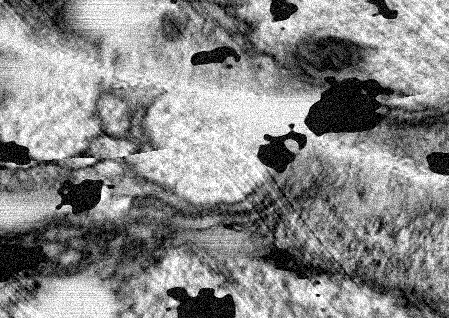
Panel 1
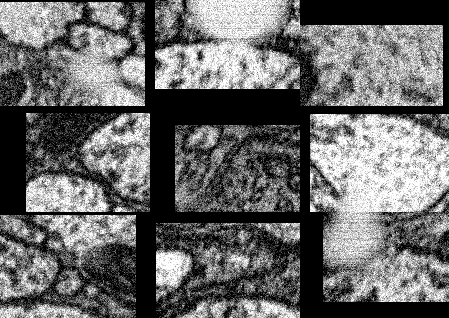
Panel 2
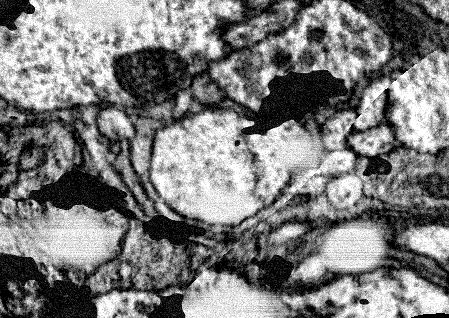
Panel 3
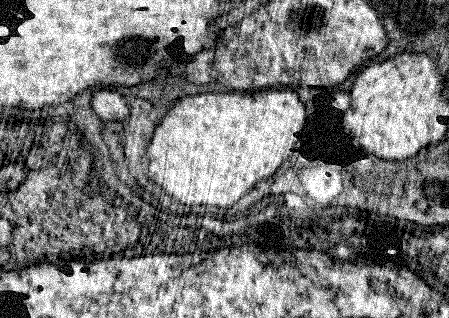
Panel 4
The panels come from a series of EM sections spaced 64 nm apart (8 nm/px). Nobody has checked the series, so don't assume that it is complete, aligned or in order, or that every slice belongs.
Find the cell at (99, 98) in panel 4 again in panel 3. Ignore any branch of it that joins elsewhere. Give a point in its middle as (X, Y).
(111, 123)

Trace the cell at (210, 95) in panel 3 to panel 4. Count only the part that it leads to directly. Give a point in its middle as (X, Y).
(198, 71)

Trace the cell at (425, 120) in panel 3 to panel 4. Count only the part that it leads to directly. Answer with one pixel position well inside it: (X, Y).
(394, 108)

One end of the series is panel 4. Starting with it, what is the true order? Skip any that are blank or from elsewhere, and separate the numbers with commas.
4, 1, 2, 3

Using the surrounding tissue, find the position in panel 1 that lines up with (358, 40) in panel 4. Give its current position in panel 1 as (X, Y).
(129, 47)

